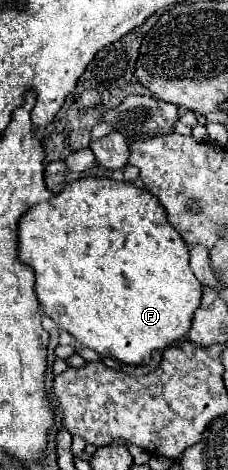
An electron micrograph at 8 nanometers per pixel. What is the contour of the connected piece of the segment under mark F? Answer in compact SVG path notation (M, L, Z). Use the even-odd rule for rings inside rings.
M83 176L83 178L67 184L49 202L39 202L37 206L29 208L21 216L17 244L19 244L19 250L17 250L19 262L29 266L35 274L35 296L39 300L39 310L43 314L47 314L53 322L57 322L61 330L75 336L75 340L79 344L99 352L101 356L115 358L115 360L119 360L123 364L131 364L131 366L145 366L145 364L151 362L151 352L153 350L165 350L169 344L185 338L185 334L191 328L193 312L199 308L203 290L201 290L199 280L193 276L193 272L189 268L189 248L187 248L187 244L179 236L179 232L173 230L171 224L167 222L167 214L165 214L163 206L159 204L159 200L145 188L139 188L131 182L117 182L117 180L111 180L111 178Z

